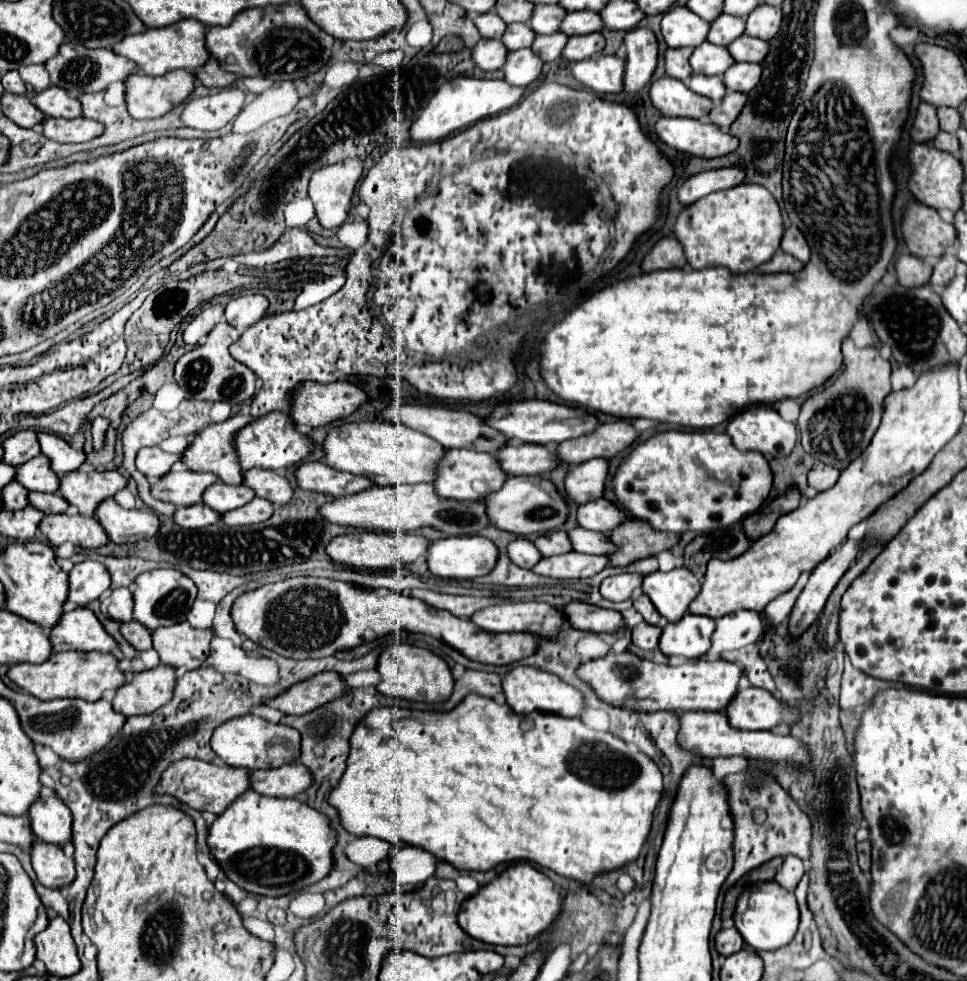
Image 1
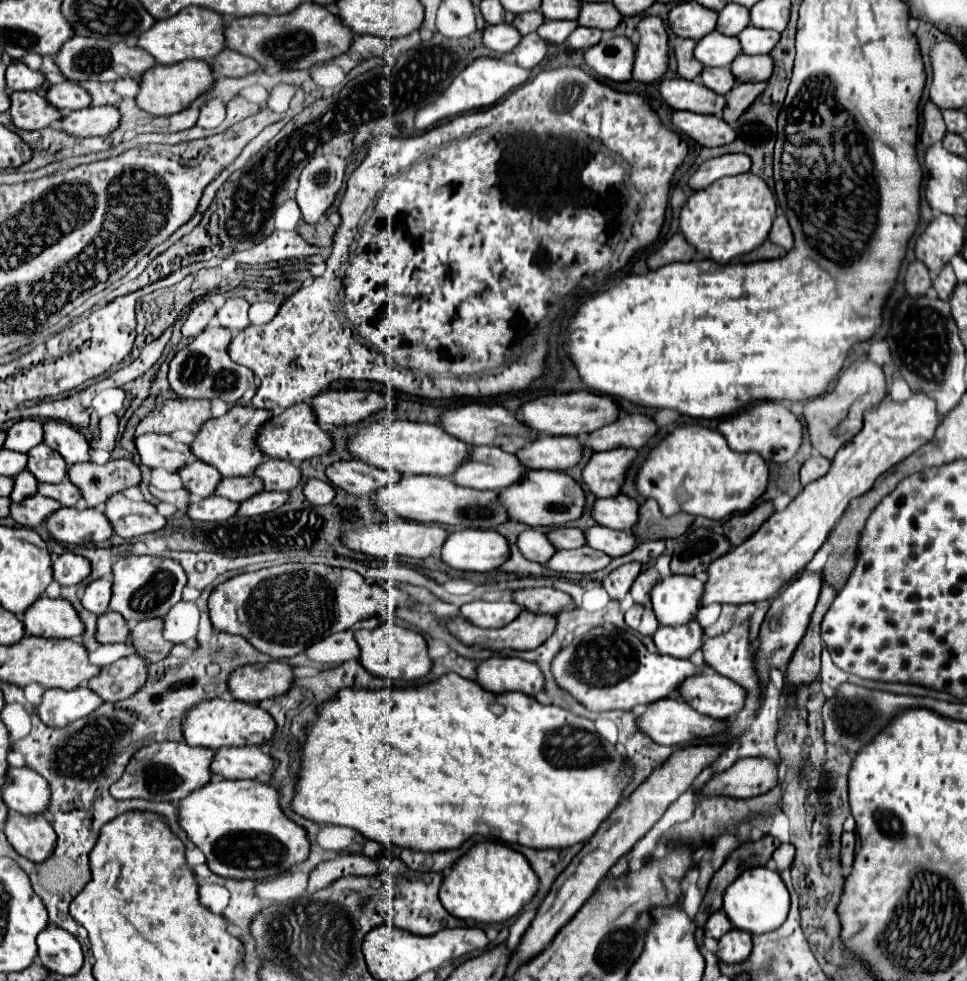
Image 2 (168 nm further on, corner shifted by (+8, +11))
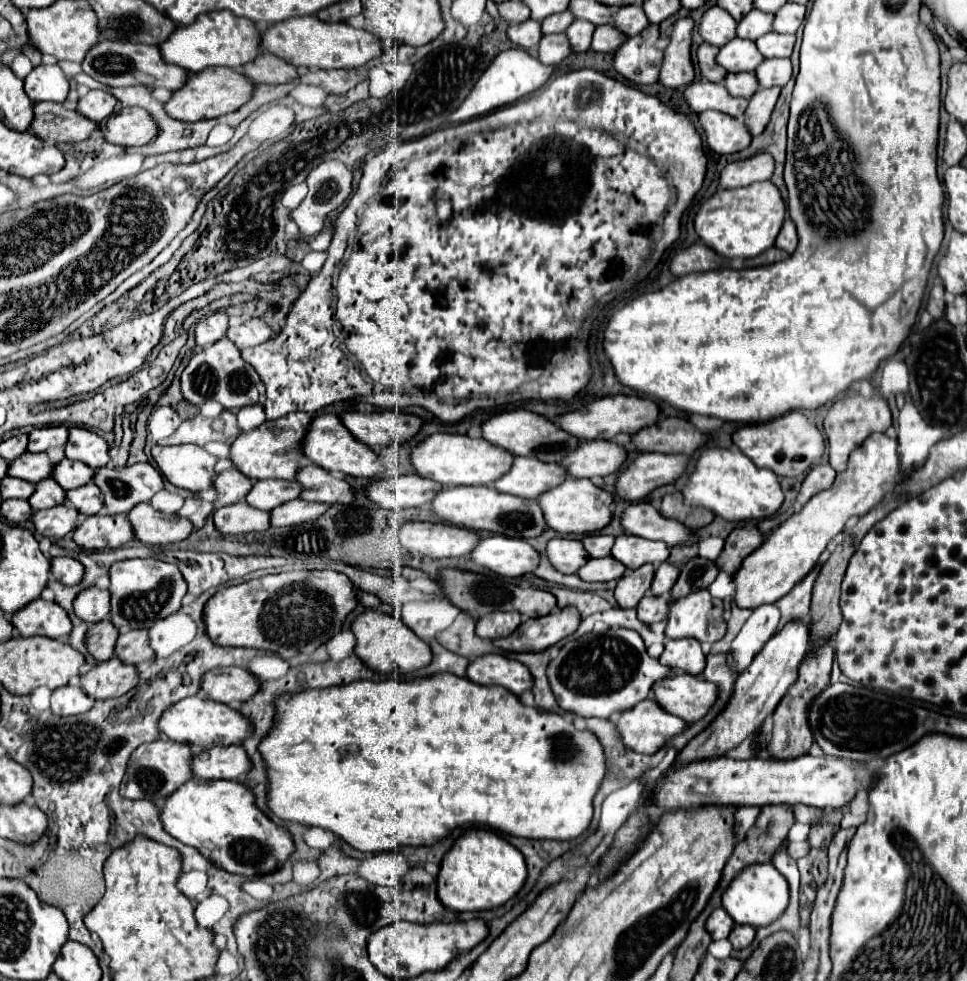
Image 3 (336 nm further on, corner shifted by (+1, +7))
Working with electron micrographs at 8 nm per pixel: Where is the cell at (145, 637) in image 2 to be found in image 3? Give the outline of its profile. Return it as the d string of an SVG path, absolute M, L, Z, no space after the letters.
M131 629L117 637L115 643L115 657L129 665L137 665L141 661L149 661L155 657L153 649L149 647L147 629Z

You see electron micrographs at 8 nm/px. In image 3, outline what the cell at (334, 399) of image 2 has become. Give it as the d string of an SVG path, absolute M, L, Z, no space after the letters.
M395 411L345 413L341 421L353 437L369 447L401 447L409 443L423 425L419 417Z

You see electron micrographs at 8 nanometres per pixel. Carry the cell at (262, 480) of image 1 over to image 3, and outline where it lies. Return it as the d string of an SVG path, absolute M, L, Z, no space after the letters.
M307 465L299 469L295 477L305 491L301 493L303 499L307 501L321 501L321 503L341 503L341 505L351 505L355 501L355 491L353 487L343 481L333 477L329 471L325 471L319 465Z

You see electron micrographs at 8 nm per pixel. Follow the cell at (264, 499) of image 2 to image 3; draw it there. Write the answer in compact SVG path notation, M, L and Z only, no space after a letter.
M303 499L287 501L285 505L279 505L271 511L271 523L275 527L291 527L317 521L323 513L327 513L327 507L329 507L327 503L311 503Z

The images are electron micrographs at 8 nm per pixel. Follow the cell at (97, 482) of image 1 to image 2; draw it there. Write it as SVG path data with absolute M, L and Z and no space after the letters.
M118 459L104 465L76 463L68 469L68 477L80 489L80 495L86 499L88 507L96 507L112 493L138 485L142 473L130 459Z

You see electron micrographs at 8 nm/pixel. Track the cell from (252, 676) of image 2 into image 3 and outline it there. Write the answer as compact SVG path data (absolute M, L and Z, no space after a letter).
M217 667L203 675L201 693L213 701L239 709L259 689L259 679L243 667Z

